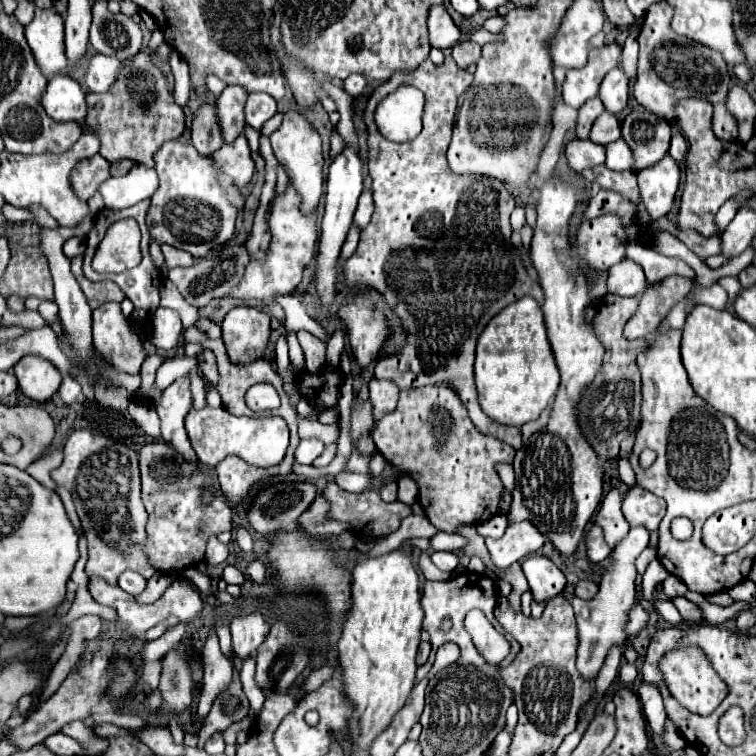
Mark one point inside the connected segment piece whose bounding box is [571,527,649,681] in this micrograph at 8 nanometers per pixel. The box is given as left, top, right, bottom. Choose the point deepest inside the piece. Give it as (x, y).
(601, 621)

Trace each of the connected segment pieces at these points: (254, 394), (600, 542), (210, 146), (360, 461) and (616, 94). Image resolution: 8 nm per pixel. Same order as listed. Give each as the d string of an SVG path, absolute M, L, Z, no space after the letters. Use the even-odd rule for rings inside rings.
M257 383L247 391L247 405L251 411L261 413L261 411L271 411L279 407L279 395L273 385L267 383Z
M593 525L593 527L589 529L589 533L587 533L587 537L585 537L585 545L587 545L587 557L589 557L589 561L593 561L593 563L603 561L603 559L611 553L611 549L609 549L609 545L605 543L605 539L603 539L603 535L601 535L601 529L599 529L597 525Z
M205 103L201 107L201 111L193 117L193 125L191 125L191 141L193 147L209 157L211 153L215 153L221 145L221 129L217 127L217 117L215 117L215 107L211 103Z
M353 451L351 463L345 469L347 471L357 471L357 473L369 473L369 461L371 461L371 457L361 457L357 451Z
M619 67L609 71L609 75L605 75L599 89L599 99L603 101L609 113L619 113L625 109L629 99L629 79Z

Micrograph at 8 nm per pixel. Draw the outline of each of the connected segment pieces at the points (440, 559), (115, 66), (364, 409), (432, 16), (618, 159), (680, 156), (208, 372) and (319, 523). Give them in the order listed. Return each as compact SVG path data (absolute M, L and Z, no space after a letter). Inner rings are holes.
M449 551L431 553L431 559L433 559L433 563L435 563L441 571L449 571L449 573L453 573L455 567L457 567L457 563L459 563L457 555L455 555L455 553L449 553Z
M95 55L85 73L89 91L109 93L113 83L117 81L117 73L121 71L121 67L123 67L123 63L119 59L113 59L107 55Z
M353 399L353 407L351 407L351 437L357 443L357 439L363 433L369 433L373 425L373 415L371 415L371 405L367 403L357 403L357 399Z
M435 5L431 7L429 11L429 43L431 47L437 47L437 49L449 49L453 47L461 33L457 29L457 25L453 23L451 15L447 13L447 9L443 5Z
M617 139L609 143L607 147L607 161L605 165L613 171L625 171L625 169L635 169L633 167L633 153L629 151L629 145L623 139Z
M675 129L673 137L671 137L671 149L669 149L669 155L679 163L685 159L685 153L687 153L687 139L681 135L681 131Z
M203 351L197 355L197 361L199 361L199 371L203 373L203 377L215 385L217 383L217 363L215 363L215 355L213 351Z
M319 495L311 503L311 507L297 519L299 531L303 535L311 535L311 537L315 537L315 535L317 537L329 537L329 535L339 535L339 533L347 531L349 525L335 521L335 519L329 519L327 509L329 509L329 503L323 499L323 495Z

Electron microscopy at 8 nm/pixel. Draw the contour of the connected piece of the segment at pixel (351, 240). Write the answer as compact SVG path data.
M351 227L349 233L347 233L347 239L343 243L343 249L341 249L341 261L347 261L353 255L353 251L357 247L357 241L359 241L359 231L355 227Z

